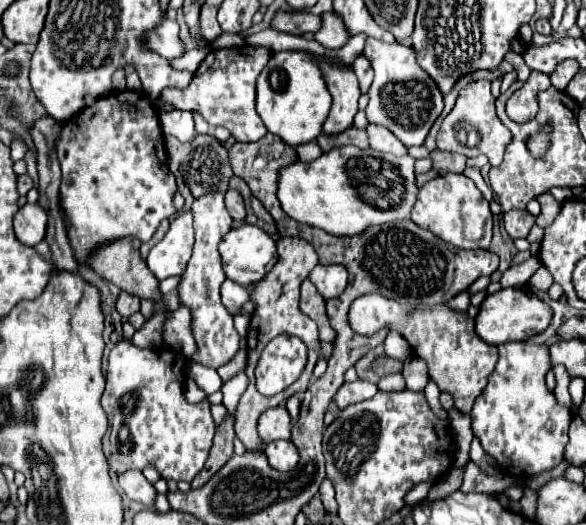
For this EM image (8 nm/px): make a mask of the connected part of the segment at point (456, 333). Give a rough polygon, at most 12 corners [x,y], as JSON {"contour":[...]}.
{"contour":[[382,294],[352,302],[366,336],[400,332],[460,412],[472,410],[498,348],[446,304],[410,310]]}

